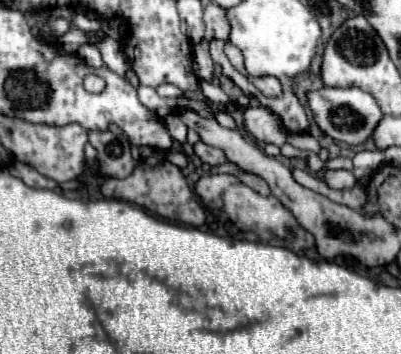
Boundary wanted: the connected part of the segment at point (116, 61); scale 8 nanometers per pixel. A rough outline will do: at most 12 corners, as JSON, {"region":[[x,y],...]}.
{"region":[[103,31],[97,43],[105,65],[117,75],[129,69],[129,59],[119,41]]}

